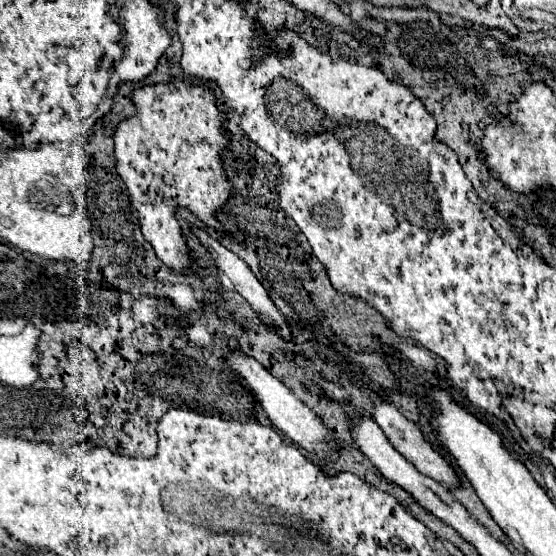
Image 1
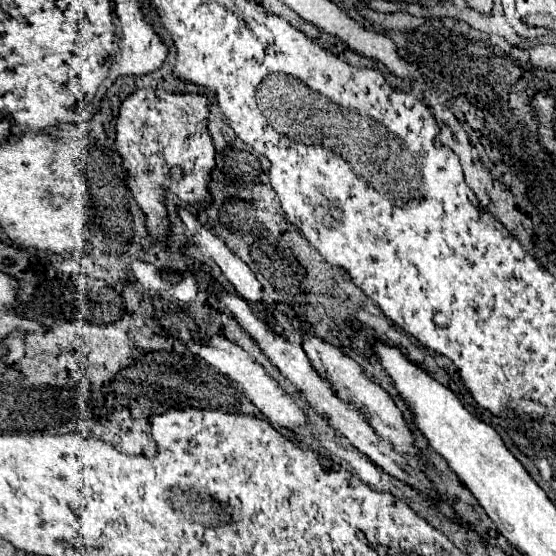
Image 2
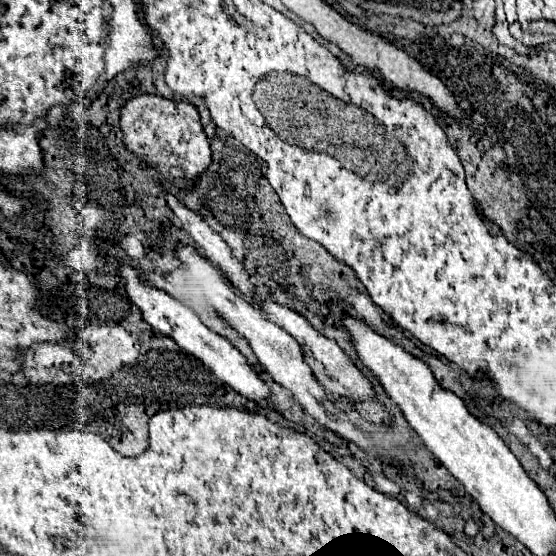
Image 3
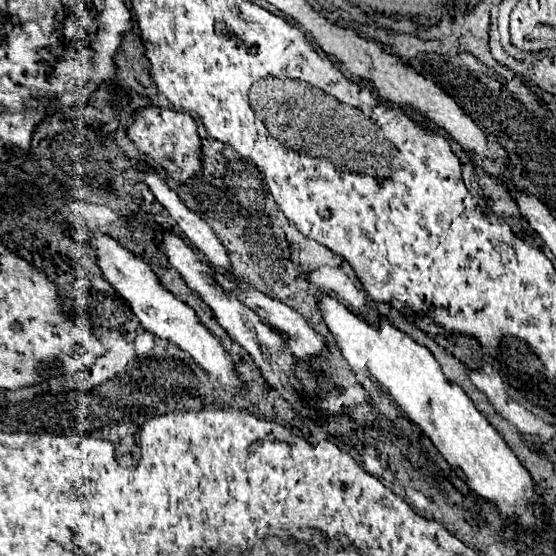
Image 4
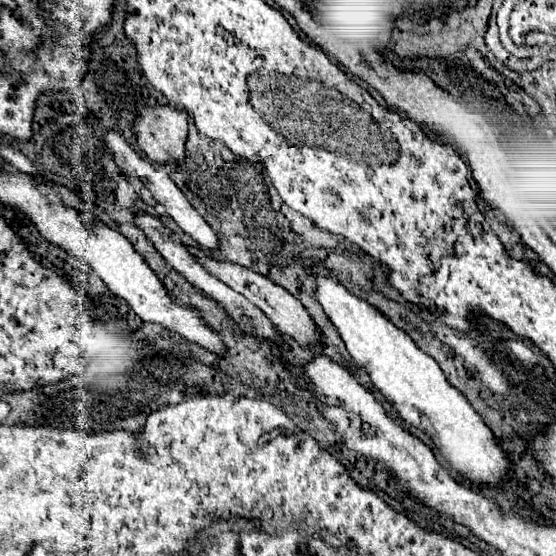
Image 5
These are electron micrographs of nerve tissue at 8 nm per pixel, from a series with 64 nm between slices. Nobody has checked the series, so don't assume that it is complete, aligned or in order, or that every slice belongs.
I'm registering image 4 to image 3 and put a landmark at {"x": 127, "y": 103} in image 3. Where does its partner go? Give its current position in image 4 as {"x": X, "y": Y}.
{"x": 126, "y": 109}

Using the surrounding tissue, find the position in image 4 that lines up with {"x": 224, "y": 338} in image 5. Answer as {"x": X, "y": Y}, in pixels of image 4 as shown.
{"x": 217, "y": 347}

